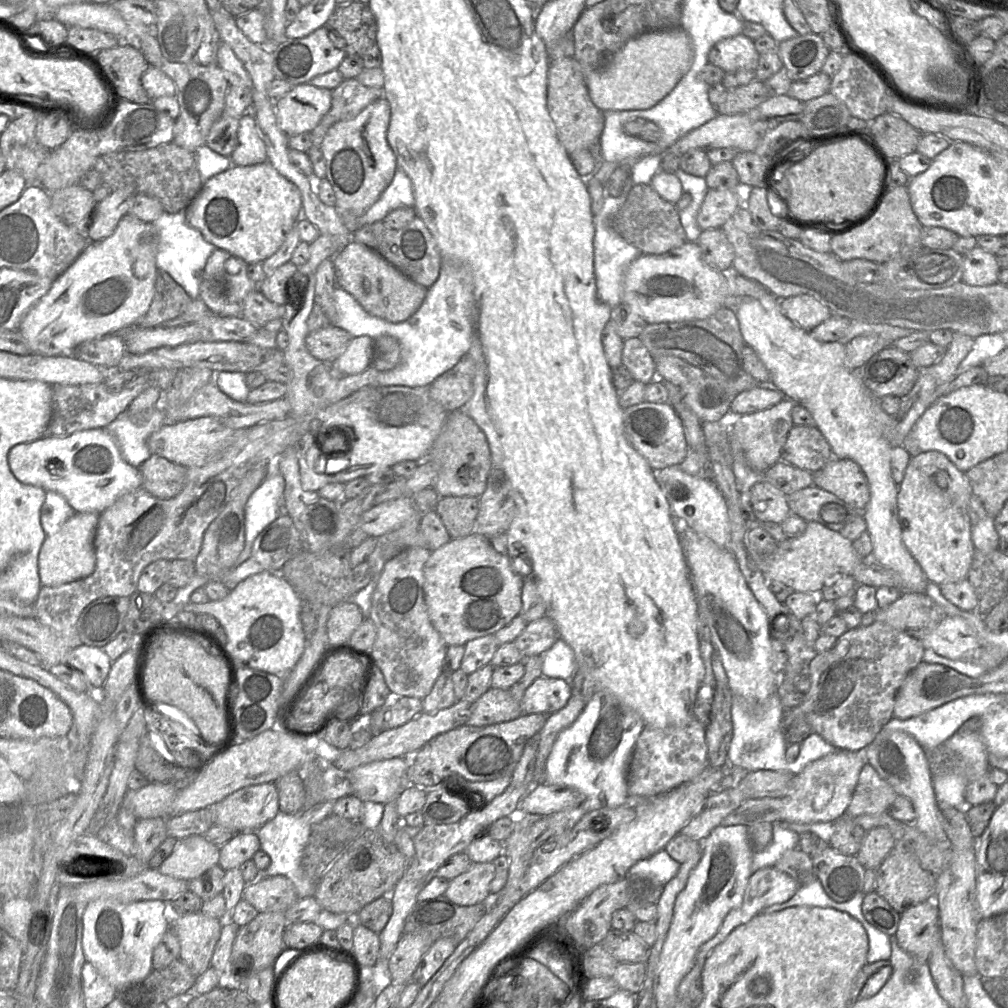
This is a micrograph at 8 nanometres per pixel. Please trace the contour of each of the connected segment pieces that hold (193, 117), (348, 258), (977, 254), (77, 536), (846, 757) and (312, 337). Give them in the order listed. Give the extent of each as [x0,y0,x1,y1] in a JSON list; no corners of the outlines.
[[133,34,228,152],[332,240,427,323],[962,246,1001,286],[38,513,99,587],[720,749,864,825],[305,325,351,362]]

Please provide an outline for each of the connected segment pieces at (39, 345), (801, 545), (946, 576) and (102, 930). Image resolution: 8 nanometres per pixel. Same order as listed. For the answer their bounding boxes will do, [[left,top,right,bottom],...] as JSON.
[[18,214,158,355],[764,521,862,594],[897,451,975,585],[82,898,172,989]]

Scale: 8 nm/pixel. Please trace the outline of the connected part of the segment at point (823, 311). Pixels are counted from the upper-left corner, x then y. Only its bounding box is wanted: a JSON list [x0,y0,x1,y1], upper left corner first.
[779,295,832,331]

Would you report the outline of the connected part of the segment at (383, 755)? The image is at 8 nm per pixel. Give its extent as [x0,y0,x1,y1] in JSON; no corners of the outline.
[333,700,472,772]

